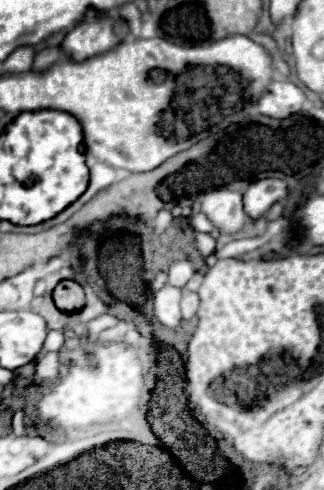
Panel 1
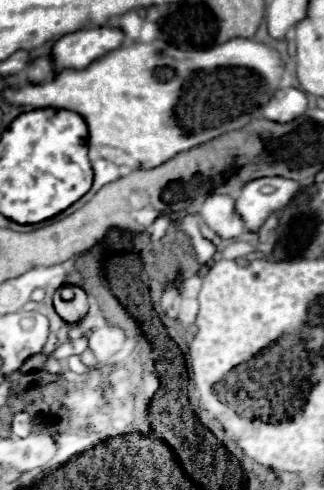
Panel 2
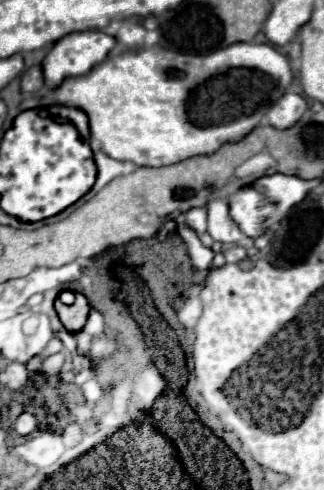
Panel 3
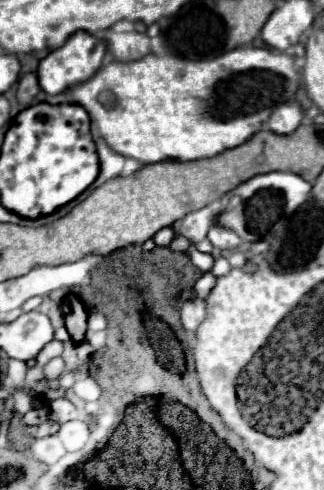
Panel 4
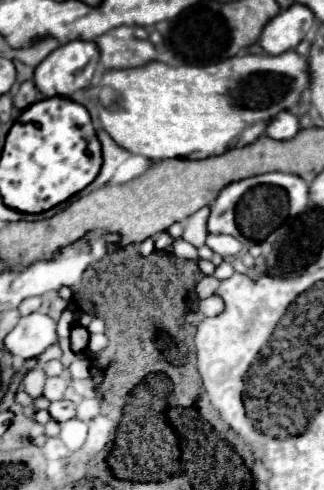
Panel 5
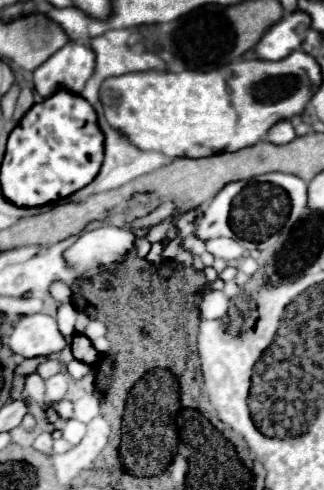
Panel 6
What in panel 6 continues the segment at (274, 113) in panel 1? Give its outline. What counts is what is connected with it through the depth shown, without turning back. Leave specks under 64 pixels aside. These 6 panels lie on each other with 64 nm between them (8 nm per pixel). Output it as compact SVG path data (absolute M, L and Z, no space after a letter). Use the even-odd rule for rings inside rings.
M284 120L280 124L274 124L270 128L270 132L266 134L266 142L272 142L276 146L282 146L282 144L288 144L296 138L294 134L294 128L292 128L292 122L290 120Z

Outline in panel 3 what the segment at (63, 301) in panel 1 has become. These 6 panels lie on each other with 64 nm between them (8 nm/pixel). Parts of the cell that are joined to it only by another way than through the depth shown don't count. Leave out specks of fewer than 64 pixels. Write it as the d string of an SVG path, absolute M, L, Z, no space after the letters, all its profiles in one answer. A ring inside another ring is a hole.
M76 294L76 302L72 306L66 306L60 300L56 300L56 312L58 312L64 328L70 334L74 334L74 332L84 328L88 312L90 312L90 306L88 306L88 302L86 302L86 298L82 294Z

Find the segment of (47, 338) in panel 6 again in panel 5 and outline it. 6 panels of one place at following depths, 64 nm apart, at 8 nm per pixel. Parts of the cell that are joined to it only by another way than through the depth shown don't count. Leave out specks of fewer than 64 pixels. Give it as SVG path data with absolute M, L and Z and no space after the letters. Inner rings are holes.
M32 312L30 316L20 318L16 328L4 338L6 350L24 360L40 356L56 342L56 322L42 312Z

